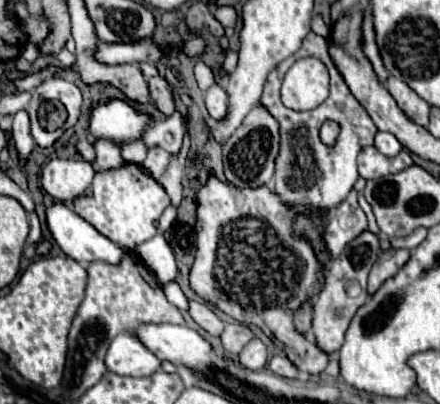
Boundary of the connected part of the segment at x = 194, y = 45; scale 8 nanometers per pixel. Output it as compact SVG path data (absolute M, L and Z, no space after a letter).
M189 34L187 42L185 42L185 46L183 46L183 52L189 54L189 56L199 56L199 54L203 52L203 48L205 48L203 38L201 38L199 34Z

